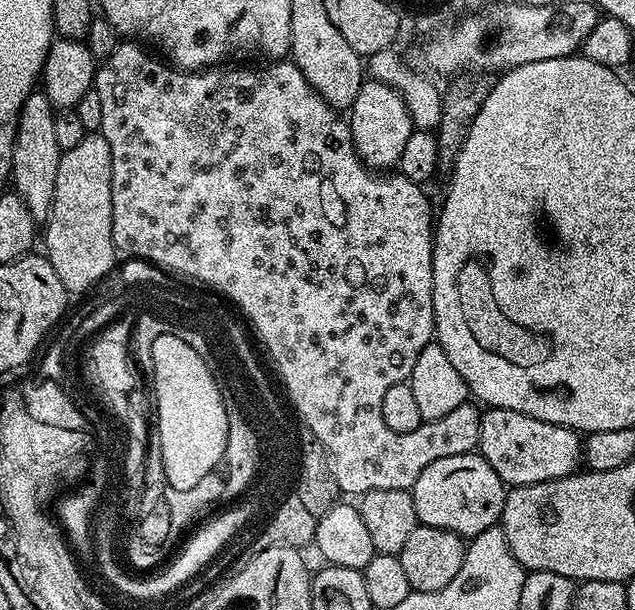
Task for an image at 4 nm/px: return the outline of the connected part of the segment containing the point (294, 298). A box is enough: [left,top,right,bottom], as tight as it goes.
[95,41,481,496]

